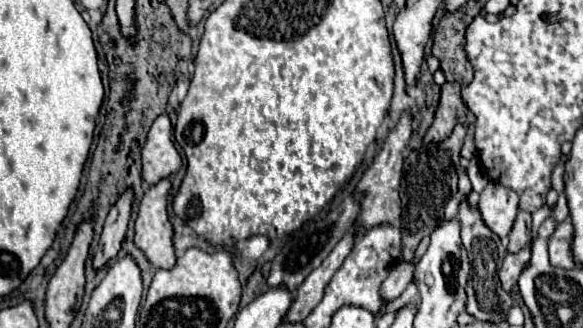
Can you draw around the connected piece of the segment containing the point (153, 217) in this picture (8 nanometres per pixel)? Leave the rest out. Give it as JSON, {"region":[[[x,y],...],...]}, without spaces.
{"region":[[[165,178],[151,186],[141,202],[135,220],[135,246],[143,250],[145,258],[155,266],[169,270],[175,266],[173,228],[167,220],[167,196],[171,182]]]}

